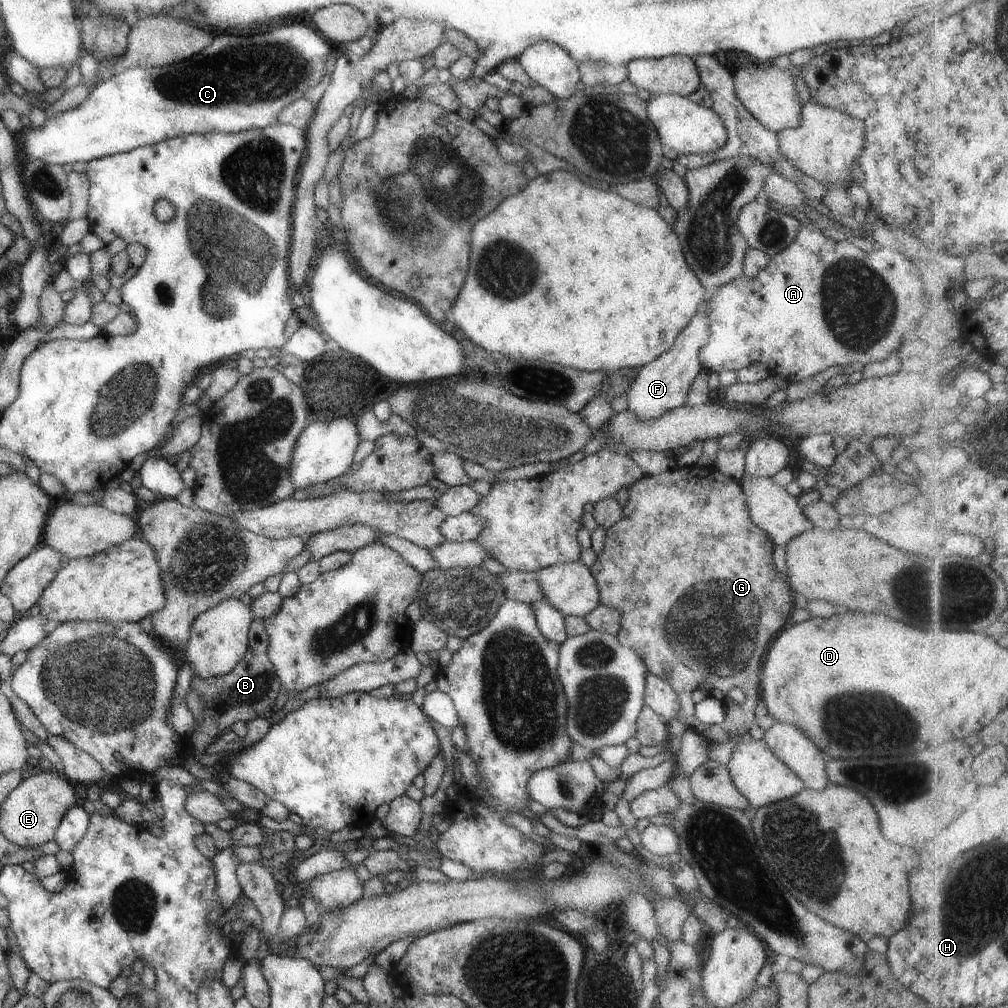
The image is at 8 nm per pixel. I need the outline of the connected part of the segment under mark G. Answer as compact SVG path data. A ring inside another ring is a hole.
M695 464L686 467L674 467L671 470L659 472L659 474L642 476L635 481L629 488L627 502L622 508L622 515L611 528L606 530L605 542L603 548L596 556L595 561L589 566L589 572L595 580L597 592L599 592L599 604L614 608L621 615L619 630L617 630L616 639L621 646L633 650L637 654L648 672L665 680L671 687L671 690L677 695L679 710L677 710L676 719L682 724L699 734L706 742L723 742L739 738L745 732L751 732L754 725L754 709L757 706L757 700L760 697L761 689L761 664L764 654L767 652L770 643L777 635L779 630L783 629L788 623L790 613L793 610L793 592L787 588L787 582L783 582L783 576L775 568L771 558L774 544L769 538L767 532L755 526L749 518L745 494L741 490L741 485L737 479L721 474L713 464L700 467ZM699 687L707 687L711 693L716 693L724 697L727 714L723 720L716 725L706 725L699 722L694 715L694 703L691 701L690 694ZM733 688L739 688L744 694L742 704L733 702L731 698L725 697L727 691Z

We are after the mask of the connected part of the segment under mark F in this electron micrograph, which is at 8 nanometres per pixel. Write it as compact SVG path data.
M700 308L687 326L677 334L667 352L638 368L636 376L627 388L626 410L629 410L637 420L647 422L647 420L657 420L667 410L684 405L690 384L701 370L697 352L707 342L707 336L709 336L709 318L705 310Z

